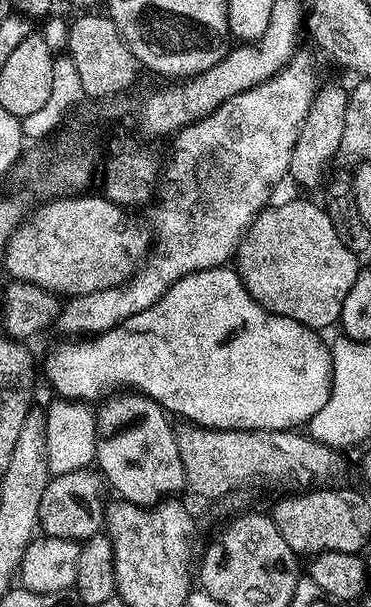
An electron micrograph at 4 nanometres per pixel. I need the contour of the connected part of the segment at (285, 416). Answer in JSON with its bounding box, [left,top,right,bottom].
[46,266,334,431]

